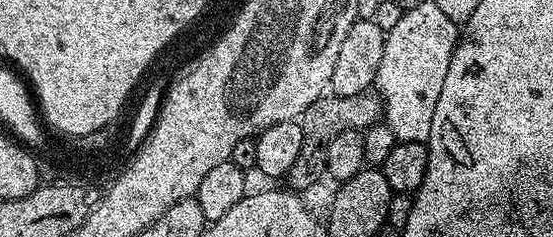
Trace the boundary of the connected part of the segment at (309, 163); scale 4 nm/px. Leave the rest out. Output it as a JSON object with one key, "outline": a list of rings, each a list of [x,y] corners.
{"outline":[[[366,93],[363,95],[352,95],[343,97],[342,95],[330,94],[322,97],[316,103],[305,110],[303,116],[303,126],[305,136],[303,137],[303,149],[295,161],[295,165],[289,170],[287,176],[288,190],[294,193],[305,193],[308,187],[313,187],[317,183],[320,175],[326,174],[325,170],[325,148],[339,133],[344,131],[361,131],[368,129],[378,122],[383,115],[383,104],[376,94]]]}

